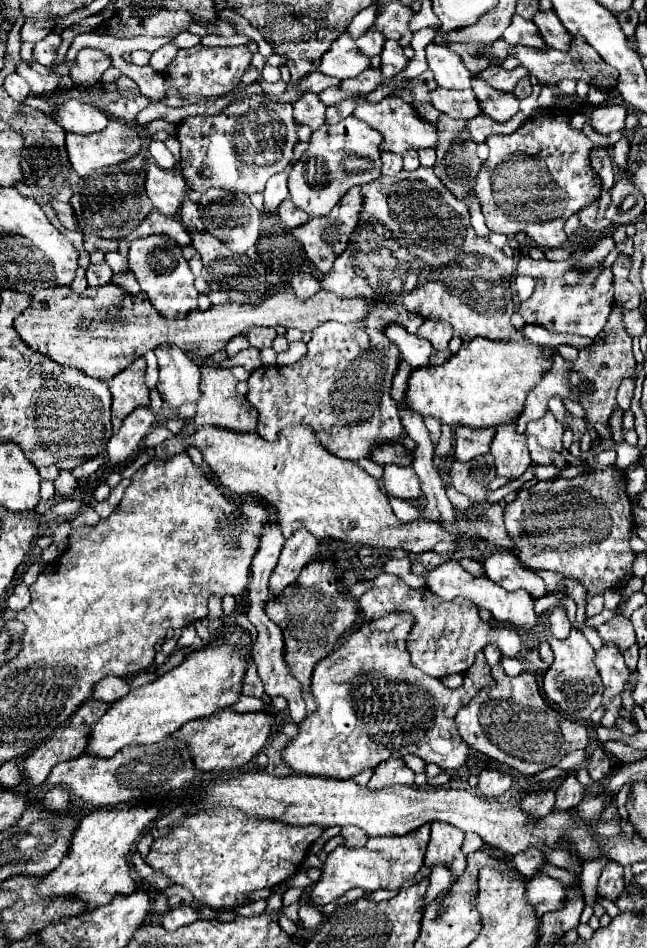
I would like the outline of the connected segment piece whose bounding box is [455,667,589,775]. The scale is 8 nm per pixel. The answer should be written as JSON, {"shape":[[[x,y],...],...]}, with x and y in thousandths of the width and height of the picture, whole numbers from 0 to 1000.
{"shape":[[[762,704],[762,718],[762,725],[747,725],[703,756],[706,769],[722,786],[753,799],[784,805],[808,818],[827,818],[845,809],[858,809],[876,794],[907,788],[907,769],[898,763],[873,758],[845,744],[821,708],[787,714],[777,704]]]}

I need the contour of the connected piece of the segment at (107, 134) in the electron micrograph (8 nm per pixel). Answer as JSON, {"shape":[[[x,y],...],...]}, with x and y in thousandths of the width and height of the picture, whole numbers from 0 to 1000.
{"shape":[[[184,126],[168,128],[165,136],[156,138],[156,140],[144,140],[144,142],[104,140],[104,145],[100,145],[100,155],[104,155],[104,161],[107,161],[107,170],[110,170],[113,178],[125,187],[138,185],[147,178],[156,178],[156,176],[168,176],[168,174],[196,170],[199,166],[206,166],[206,164],[212,164],[218,159],[218,151],[221,149],[218,149],[209,132],[206,130],[196,130],[196,128],[184,128]]]}

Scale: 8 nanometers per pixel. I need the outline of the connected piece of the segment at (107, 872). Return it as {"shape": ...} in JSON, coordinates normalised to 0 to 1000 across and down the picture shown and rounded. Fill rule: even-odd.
{"shape":[[[221,849],[199,853],[156,853],[131,860],[110,883],[110,893],[100,906],[85,917],[85,942],[116,944],[116,948],[131,955],[131,961],[165,955],[181,944],[206,942],[212,934],[206,925],[206,915],[196,904],[212,889],[218,877],[240,862],[243,853]]]}

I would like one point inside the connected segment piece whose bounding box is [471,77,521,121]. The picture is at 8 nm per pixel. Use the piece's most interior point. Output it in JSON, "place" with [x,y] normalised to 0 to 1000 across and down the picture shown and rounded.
{"place":[774,112]}

